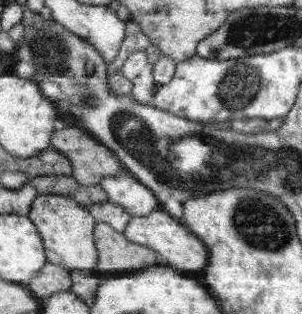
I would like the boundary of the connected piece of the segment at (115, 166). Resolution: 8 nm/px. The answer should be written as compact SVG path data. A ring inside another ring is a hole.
M66 126L55 130L51 146L69 158L73 168L70 175L84 186L96 186L105 176L122 172L122 164L114 153L84 128Z

